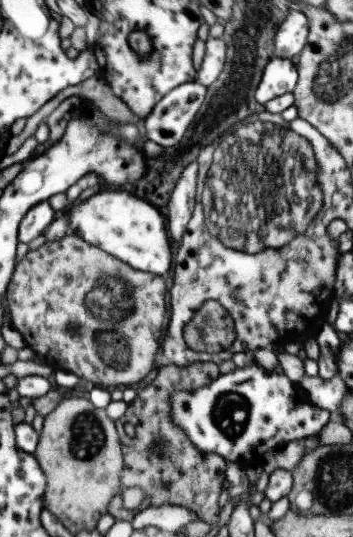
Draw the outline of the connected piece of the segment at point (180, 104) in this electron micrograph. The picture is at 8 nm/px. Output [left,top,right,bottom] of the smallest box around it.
[140,81,207,147]

